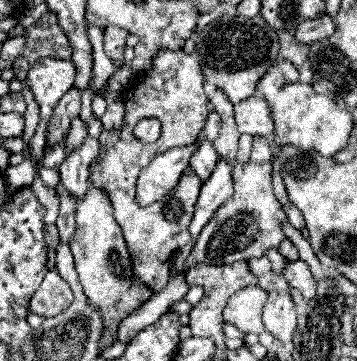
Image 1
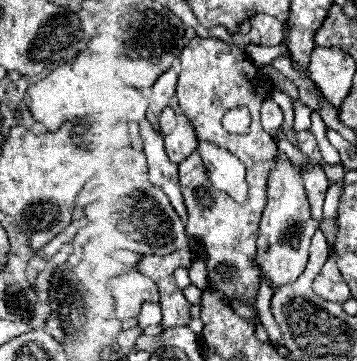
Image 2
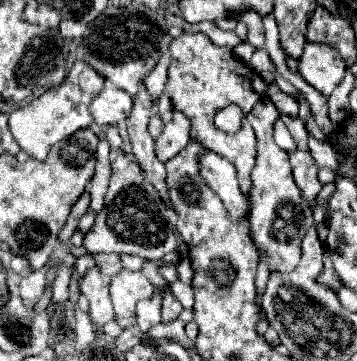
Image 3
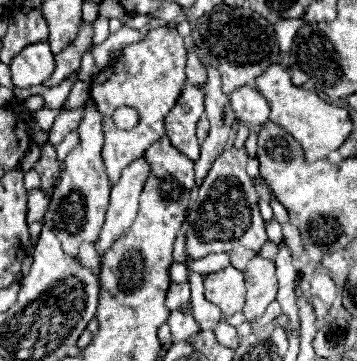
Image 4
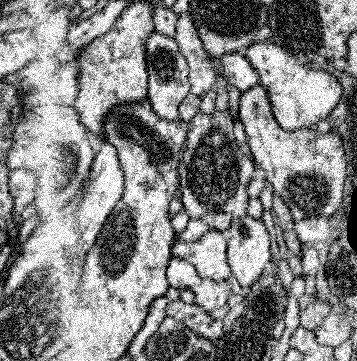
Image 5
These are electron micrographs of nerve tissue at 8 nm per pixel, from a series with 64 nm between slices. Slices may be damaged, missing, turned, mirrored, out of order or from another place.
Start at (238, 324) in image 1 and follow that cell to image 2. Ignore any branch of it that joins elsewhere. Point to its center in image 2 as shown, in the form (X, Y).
(133, 291)

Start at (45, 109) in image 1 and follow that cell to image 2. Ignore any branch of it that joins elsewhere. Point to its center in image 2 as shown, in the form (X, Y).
(332, 71)

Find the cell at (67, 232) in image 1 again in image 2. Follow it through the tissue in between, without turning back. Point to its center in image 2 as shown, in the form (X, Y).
(315, 184)

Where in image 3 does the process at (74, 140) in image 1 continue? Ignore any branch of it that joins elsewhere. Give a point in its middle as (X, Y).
(284, 104)

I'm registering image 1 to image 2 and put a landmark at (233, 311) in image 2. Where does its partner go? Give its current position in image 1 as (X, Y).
(148, 322)

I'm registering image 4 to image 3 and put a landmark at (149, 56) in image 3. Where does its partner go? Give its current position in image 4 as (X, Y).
(207, 56)

